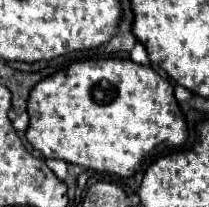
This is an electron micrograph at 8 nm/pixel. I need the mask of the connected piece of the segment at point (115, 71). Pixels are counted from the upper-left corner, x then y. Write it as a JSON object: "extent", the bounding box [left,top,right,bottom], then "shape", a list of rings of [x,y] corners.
{"extent":[28,59,188,177],"shape":[[[86,59],[68,65],[66,69],[36,83],[28,97],[28,143],[40,151],[46,159],[62,159],[86,169],[114,173],[120,177],[132,177],[142,159],[156,147],[180,147],[184,145],[188,131],[174,99],[172,83],[160,77],[152,67],[138,65],[130,59]]]}

